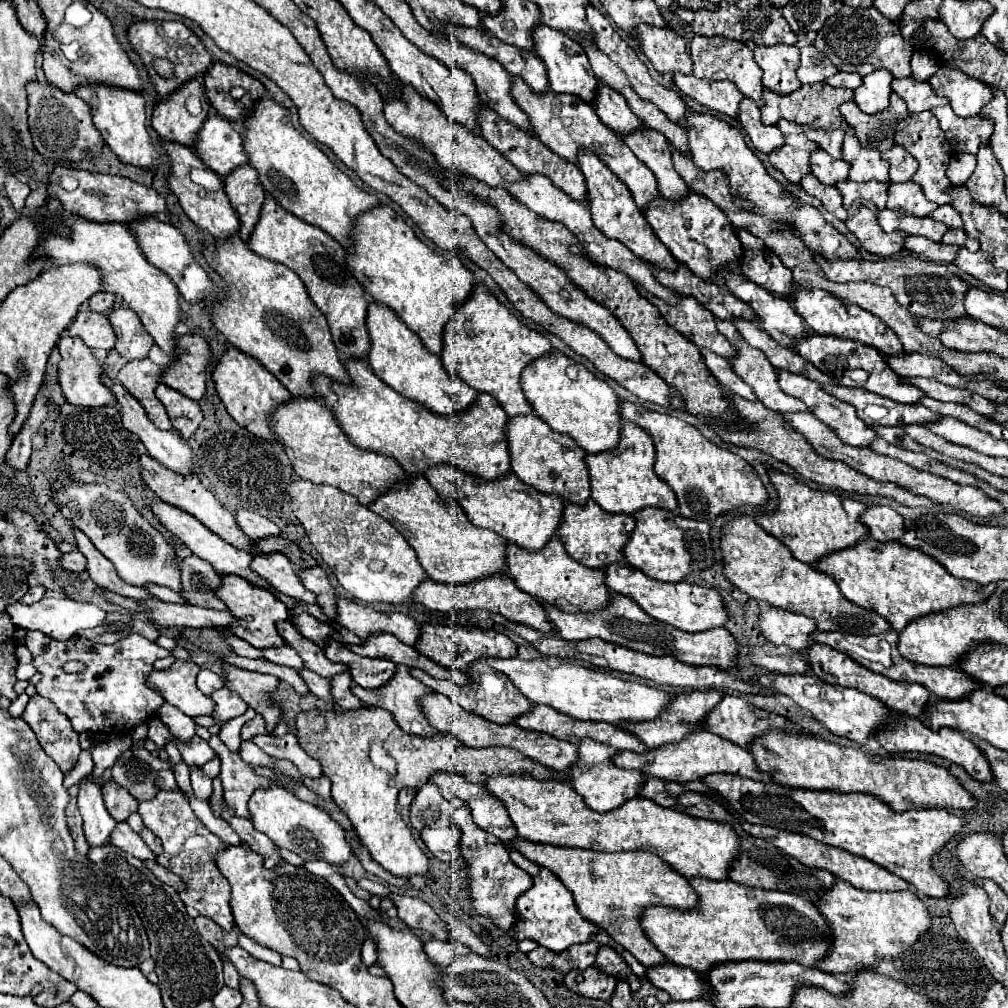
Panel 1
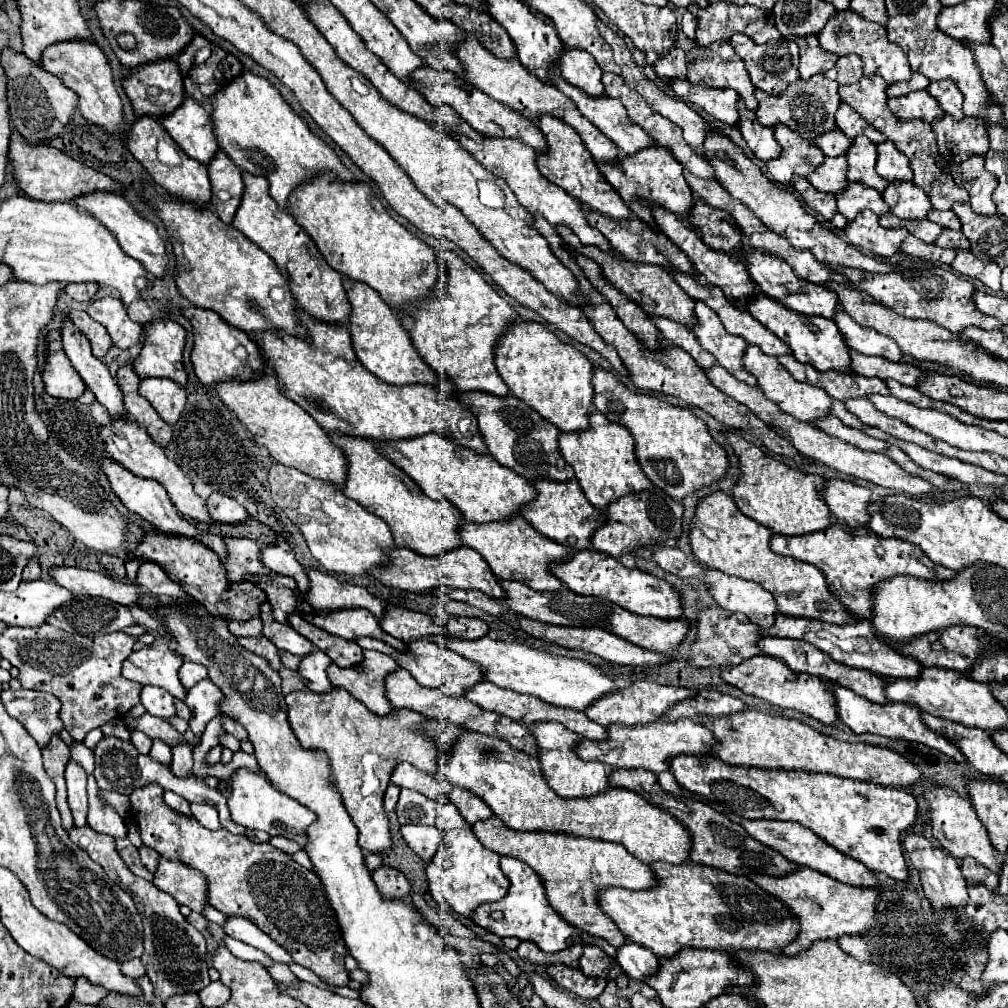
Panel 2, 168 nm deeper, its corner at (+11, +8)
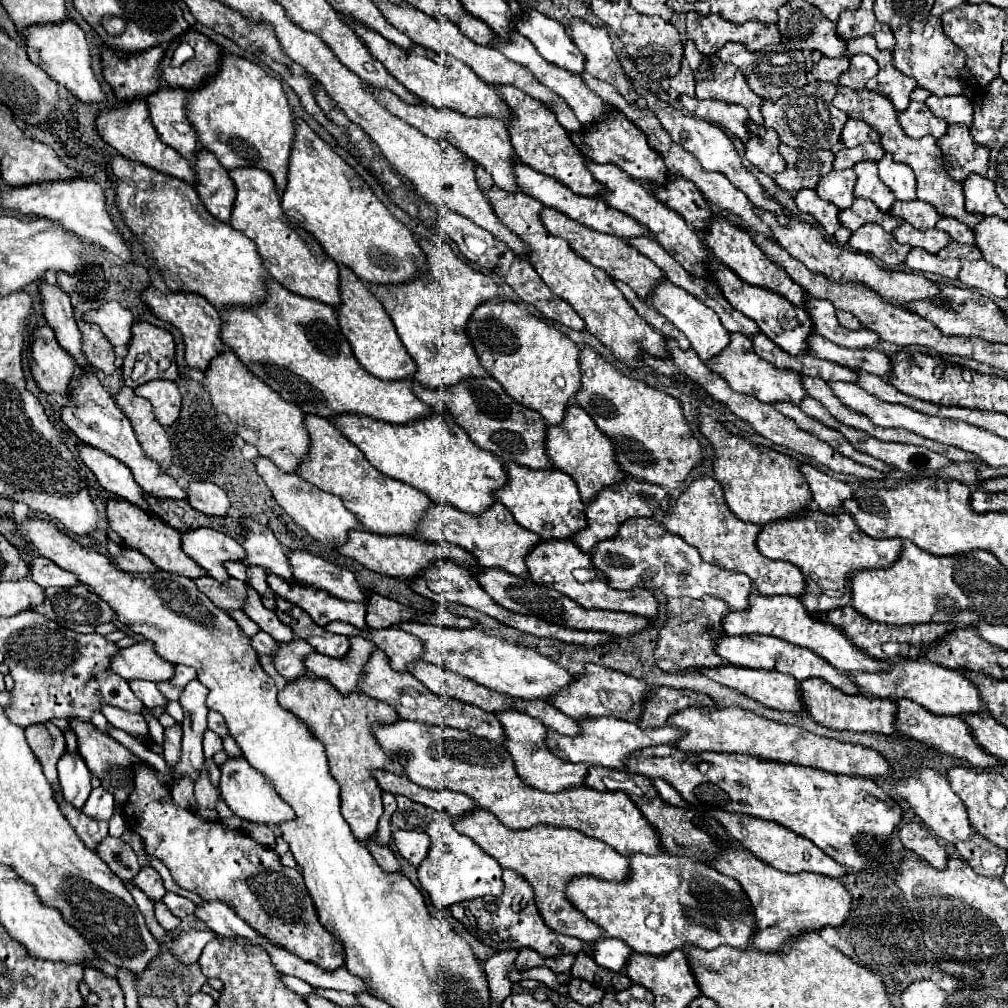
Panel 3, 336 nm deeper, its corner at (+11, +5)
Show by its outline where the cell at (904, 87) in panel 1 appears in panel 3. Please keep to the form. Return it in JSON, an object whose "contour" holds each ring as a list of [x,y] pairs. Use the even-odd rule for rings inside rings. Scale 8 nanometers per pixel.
{"contour":[[[910,101],[908,109],[898,113],[898,121],[912,139],[920,139],[926,135],[940,139],[946,135],[946,127],[948,127],[946,121],[934,117],[934,113],[926,109],[926,103],[918,103],[918,101]]]}

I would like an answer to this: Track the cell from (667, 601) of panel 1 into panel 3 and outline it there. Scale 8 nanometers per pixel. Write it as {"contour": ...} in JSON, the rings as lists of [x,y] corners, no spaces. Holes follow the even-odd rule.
{"contour":[[[544,541],[536,545],[530,555],[526,557],[526,565],[530,571],[530,579],[538,585],[552,587],[566,597],[572,597],[584,609],[610,609],[610,611],[624,611],[634,613],[646,619],[654,619],[658,615],[658,599],[650,589],[644,585],[636,585],[634,589],[622,591],[608,585],[606,575],[598,573],[592,565],[590,553],[582,553],[572,541]]]}

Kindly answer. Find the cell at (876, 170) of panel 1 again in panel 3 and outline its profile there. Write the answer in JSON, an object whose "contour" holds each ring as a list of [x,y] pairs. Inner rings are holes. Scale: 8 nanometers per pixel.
{"contour":[[[860,161],[858,165],[854,165],[854,173],[856,173],[856,187],[854,187],[854,195],[862,197],[862,199],[870,199],[874,201],[882,211],[888,211],[892,207],[892,203],[896,201],[894,193],[890,193],[890,189],[880,181],[878,177],[878,169],[874,161]]]}

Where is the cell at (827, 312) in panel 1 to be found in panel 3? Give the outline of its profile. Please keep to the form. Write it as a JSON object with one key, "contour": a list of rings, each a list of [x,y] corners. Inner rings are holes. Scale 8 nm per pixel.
{"contour":[[[714,219],[714,221],[710,223],[710,231],[708,231],[702,239],[706,241],[706,245],[708,245],[708,249],[714,253],[714,257],[716,257],[720,263],[728,265],[742,281],[746,281],[746,283],[750,283],[750,285],[756,285],[756,287],[770,289],[770,291],[774,291],[774,293],[778,293],[778,295],[790,299],[792,305],[806,309],[808,293],[806,293],[800,285],[796,285],[796,283],[786,275],[786,271],[784,271],[780,265],[774,265],[774,261],[770,261],[770,259],[766,257],[766,253],[762,253],[762,249],[752,241],[752,237],[750,237],[744,229],[740,229],[740,227],[732,225],[732,223],[728,223],[726,219]]]}

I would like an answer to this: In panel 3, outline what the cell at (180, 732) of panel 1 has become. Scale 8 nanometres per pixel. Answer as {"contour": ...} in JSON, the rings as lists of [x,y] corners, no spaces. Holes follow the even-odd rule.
{"contour":[[[130,681],[130,689],[136,693],[136,697],[146,705],[146,709],[166,709],[168,701],[166,697],[162,697],[162,693],[158,691],[156,683],[152,681]]]}

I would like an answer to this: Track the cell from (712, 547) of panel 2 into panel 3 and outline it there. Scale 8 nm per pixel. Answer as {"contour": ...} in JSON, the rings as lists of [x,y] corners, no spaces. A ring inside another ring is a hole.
{"contour":[[[702,477],[690,483],[690,487],[680,495],[680,499],[670,505],[670,511],[664,515],[662,523],[670,533],[680,535],[688,545],[694,545],[706,563],[748,575],[754,581],[756,591],[760,595],[802,597],[806,589],[806,579],[796,565],[786,561],[772,561],[758,551],[756,537],[762,531],[762,527],[740,521],[728,509],[724,501],[724,491],[712,477]]]}

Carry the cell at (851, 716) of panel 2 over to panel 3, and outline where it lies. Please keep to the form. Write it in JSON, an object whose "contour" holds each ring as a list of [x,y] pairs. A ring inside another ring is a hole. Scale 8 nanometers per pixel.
{"contour":[[[820,679],[802,681],[800,691],[810,713],[824,727],[838,729],[838,731],[872,731],[882,735],[898,733],[896,729],[898,703],[892,699],[878,699],[870,695],[846,695],[840,689],[834,689],[832,685],[826,685],[826,681],[820,681]]]}

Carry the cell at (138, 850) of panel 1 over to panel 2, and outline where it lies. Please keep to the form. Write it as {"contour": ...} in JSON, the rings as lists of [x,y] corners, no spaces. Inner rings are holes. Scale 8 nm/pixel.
{"contour":[[[88,776],[88,826],[100,834],[110,834],[114,838],[126,836],[124,820],[114,812],[112,806],[106,804],[106,800],[100,798],[100,790],[92,776]]]}

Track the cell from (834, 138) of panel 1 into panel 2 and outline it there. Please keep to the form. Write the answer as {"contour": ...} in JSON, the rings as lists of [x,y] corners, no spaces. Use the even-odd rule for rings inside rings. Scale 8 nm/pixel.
{"contour":[[[834,130],[834,132],[830,132],[830,134],[822,134],[822,136],[818,136],[816,140],[814,140],[814,144],[818,146],[818,148],[822,148],[822,152],[826,154],[826,156],[844,156],[846,152],[848,152],[848,148],[854,144],[854,140],[850,140],[850,138],[846,138],[840,130]]]}

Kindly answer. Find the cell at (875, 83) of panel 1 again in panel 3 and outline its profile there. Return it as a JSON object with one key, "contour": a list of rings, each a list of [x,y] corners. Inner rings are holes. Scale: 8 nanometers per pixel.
{"contour":[[[838,87],[838,93],[834,97],[834,105],[842,111],[848,113],[848,117],[852,119],[862,119],[866,121],[870,127],[874,127],[876,131],[880,131],[880,145],[890,151],[894,155],[894,161],[906,163],[914,169],[916,173],[916,181],[918,181],[918,199],[926,201],[930,205],[936,207],[936,211],[944,217],[954,217],[962,223],[966,223],[970,229],[982,219],[976,217],[974,213],[966,213],[964,209],[964,191],[962,191],[962,183],[954,181],[942,163],[942,153],[936,147],[936,139],[934,137],[922,137],[922,139],[912,139],[906,133],[902,133],[902,127],[898,123],[896,117],[896,109],[894,105],[890,105],[890,99],[882,97],[880,93],[868,91],[868,89],[848,89],[848,87]]]}

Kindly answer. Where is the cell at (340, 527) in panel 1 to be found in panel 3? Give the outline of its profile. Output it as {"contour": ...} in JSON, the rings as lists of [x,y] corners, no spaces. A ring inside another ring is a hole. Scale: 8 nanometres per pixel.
{"contour":[[[258,457],[256,459],[256,471],[262,475],[262,479],[270,487],[274,499],[294,519],[294,523],[300,525],[306,533],[310,533],[312,539],[320,541],[322,545],[326,545],[330,549],[338,549],[342,543],[346,543],[350,531],[362,527],[360,519],[344,507],[344,503],[342,503],[340,497],[336,497],[332,493],[326,493],[326,491],[310,485],[306,479],[302,479],[298,475],[280,471],[270,459]]]}

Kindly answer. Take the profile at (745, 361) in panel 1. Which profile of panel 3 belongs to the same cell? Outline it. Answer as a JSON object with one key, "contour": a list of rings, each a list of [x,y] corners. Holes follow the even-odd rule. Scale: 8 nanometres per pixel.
{"contour":[[[664,281],[662,285],[656,287],[656,291],[652,293],[652,307],[662,313],[672,325],[676,325],[676,329],[680,329],[692,343],[692,349],[698,353],[698,357],[708,363],[712,357],[716,357],[722,349],[726,349],[726,345],[730,343],[730,333],[722,327],[718,315],[708,309],[702,301],[698,301],[696,297],[692,297],[690,293],[686,293],[684,289],[672,285],[670,281]]]}

